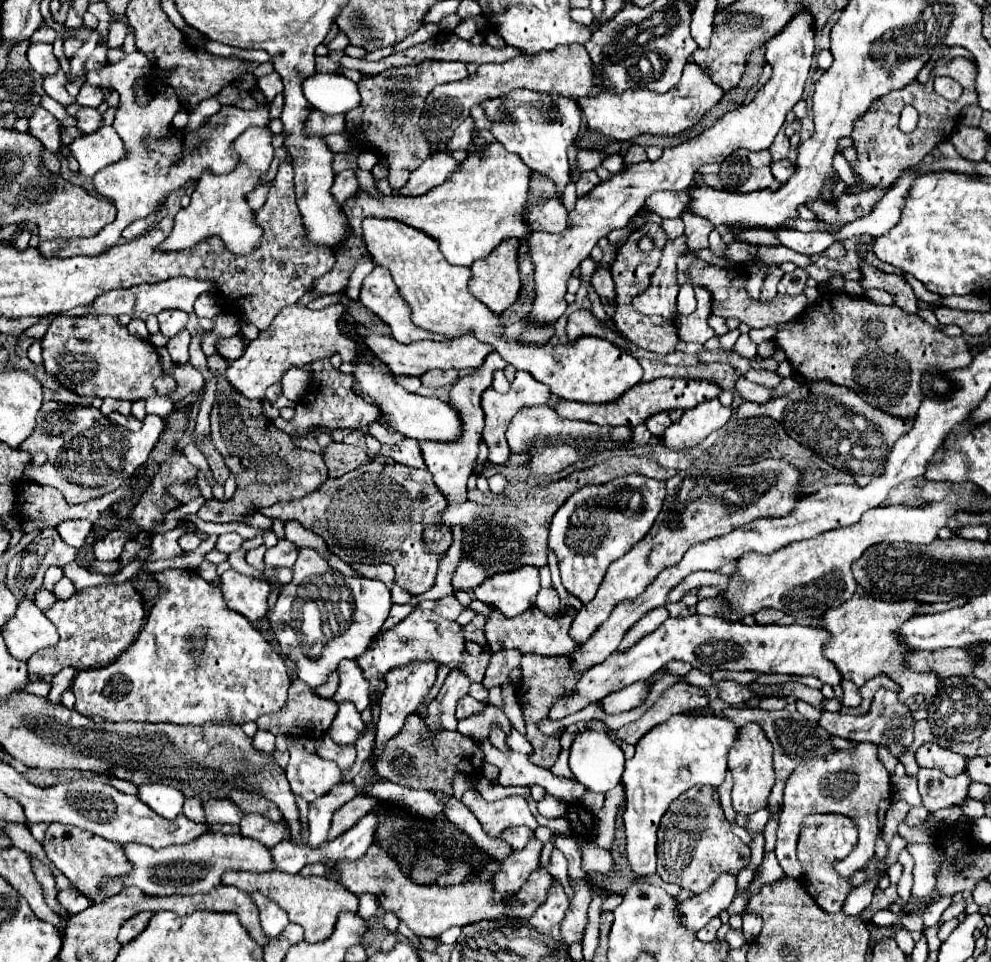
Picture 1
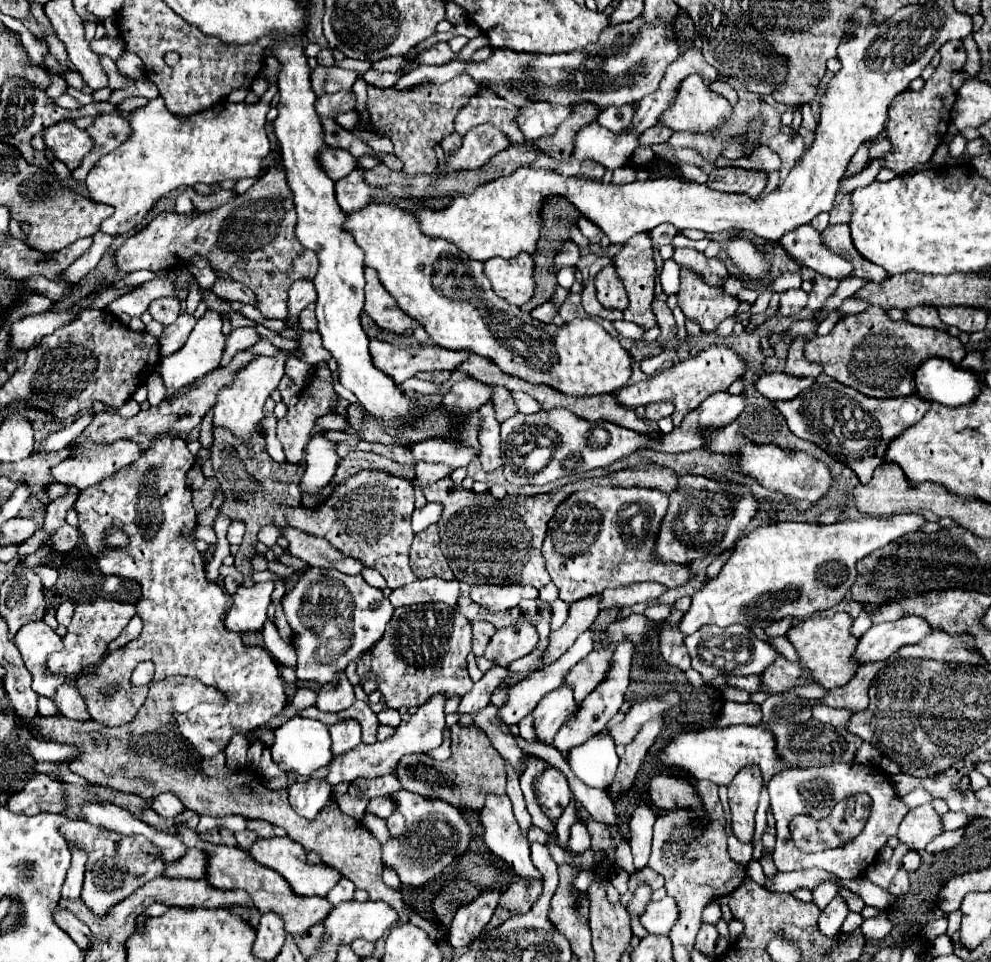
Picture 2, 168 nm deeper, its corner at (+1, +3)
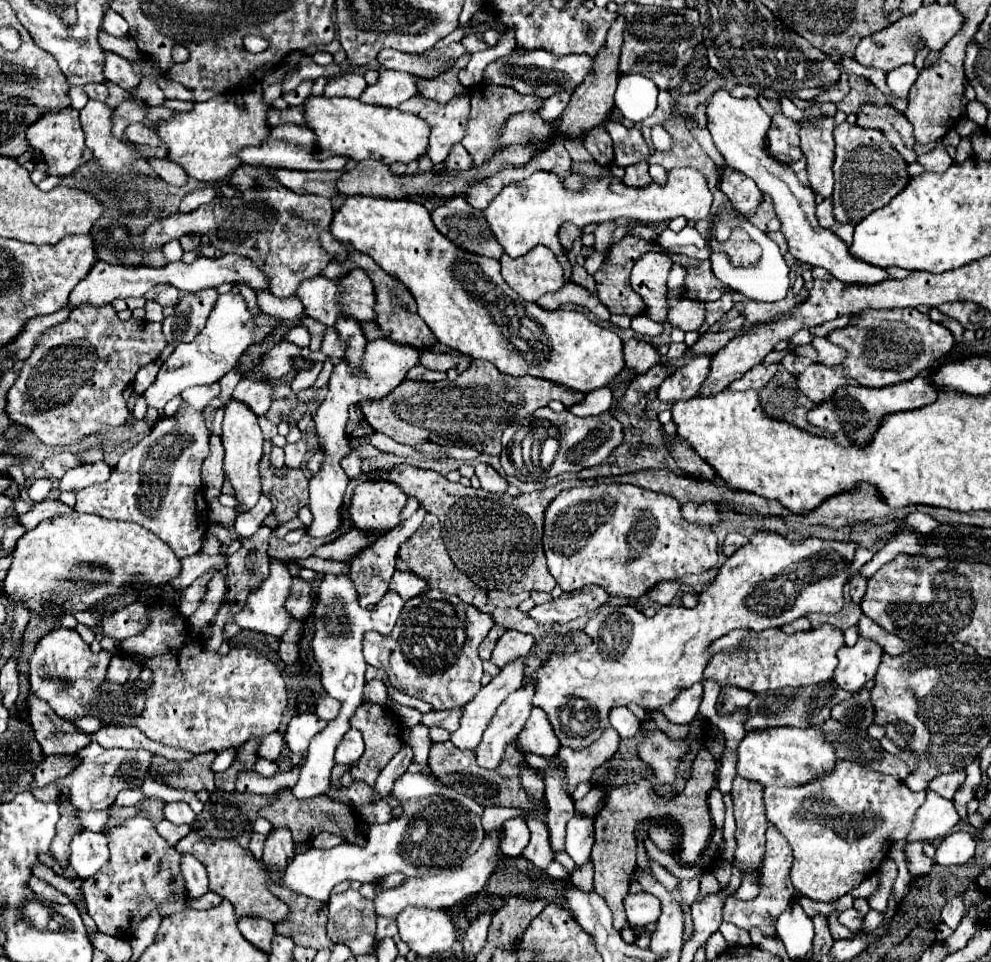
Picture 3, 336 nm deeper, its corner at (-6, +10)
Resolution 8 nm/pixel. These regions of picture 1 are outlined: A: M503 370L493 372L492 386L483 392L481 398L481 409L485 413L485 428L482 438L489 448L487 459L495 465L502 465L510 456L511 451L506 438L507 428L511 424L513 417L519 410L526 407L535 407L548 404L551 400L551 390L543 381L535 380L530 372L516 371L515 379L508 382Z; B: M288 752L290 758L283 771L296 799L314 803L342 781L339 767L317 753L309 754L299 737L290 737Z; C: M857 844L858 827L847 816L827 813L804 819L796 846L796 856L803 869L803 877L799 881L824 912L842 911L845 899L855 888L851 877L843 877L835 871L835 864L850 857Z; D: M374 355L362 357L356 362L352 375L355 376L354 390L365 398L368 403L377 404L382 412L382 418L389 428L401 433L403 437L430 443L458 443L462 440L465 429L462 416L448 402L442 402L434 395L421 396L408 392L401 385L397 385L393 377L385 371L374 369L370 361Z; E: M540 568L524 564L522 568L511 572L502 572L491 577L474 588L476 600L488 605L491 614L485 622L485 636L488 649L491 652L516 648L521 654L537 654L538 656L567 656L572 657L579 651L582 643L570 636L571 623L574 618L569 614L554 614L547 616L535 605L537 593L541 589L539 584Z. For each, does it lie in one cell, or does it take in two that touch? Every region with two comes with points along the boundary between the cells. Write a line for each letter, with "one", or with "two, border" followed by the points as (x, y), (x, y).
A: two, border (510, 383), (510, 387), (505, 393), (500, 393), (494, 387), (491, 387)
B: one
C: one
D: one
E: two, border (488, 605), (493, 604), (507, 616), (517, 615), (531, 605), (534, 605)

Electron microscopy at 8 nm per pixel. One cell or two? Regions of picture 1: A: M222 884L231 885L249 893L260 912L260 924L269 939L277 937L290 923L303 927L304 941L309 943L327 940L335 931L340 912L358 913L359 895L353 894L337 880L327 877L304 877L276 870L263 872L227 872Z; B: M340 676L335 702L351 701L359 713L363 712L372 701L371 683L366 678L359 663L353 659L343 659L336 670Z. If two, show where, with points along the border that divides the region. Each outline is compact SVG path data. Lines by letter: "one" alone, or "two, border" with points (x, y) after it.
A: two, border (249, 893), (253, 890), (258, 890), (270, 897), (286, 913), (287, 919), (290, 922)
B: one

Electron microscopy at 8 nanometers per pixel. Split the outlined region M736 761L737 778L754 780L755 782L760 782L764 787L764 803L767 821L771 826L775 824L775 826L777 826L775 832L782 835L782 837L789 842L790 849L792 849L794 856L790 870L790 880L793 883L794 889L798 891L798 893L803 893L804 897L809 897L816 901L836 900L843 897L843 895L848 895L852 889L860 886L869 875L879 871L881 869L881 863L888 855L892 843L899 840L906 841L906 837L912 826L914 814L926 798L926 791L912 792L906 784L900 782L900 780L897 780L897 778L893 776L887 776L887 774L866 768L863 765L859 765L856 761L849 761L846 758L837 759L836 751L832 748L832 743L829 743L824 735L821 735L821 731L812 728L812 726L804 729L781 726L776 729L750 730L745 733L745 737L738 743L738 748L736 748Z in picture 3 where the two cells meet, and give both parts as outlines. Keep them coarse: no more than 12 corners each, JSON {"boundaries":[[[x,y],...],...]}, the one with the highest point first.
{"boundaries":[[[812,726],[750,730],[737,778],[805,785],[836,751]],[[837,759],[764,787],[790,880],[839,899],[906,841],[926,791]]]}

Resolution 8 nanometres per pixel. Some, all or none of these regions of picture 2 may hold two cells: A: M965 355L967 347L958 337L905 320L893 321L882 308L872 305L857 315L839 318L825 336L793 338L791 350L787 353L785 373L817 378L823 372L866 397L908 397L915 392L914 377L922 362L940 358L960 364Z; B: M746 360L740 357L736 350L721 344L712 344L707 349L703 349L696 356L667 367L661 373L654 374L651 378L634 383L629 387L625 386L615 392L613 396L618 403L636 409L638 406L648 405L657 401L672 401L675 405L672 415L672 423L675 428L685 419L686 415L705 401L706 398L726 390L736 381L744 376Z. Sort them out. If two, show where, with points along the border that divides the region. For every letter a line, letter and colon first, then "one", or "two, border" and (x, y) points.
A: two, border (810, 337), (804, 346), (804, 355), (808, 359), (818, 362), (822, 366), (823, 371)
B: one

